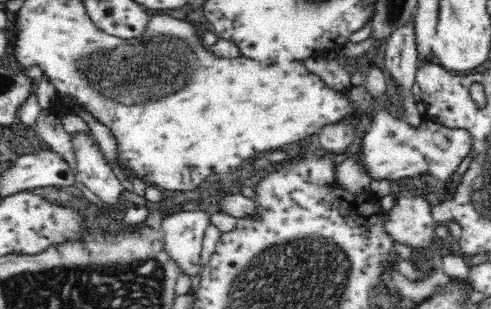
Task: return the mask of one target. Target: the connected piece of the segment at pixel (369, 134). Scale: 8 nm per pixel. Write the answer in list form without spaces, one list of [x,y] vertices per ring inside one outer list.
[[[372,102],[368,109],[375,110],[374,119],[365,135],[360,138],[360,149],[356,154],[358,165],[364,167],[371,181],[392,181],[420,174],[447,181],[456,174],[458,166],[473,151],[473,139],[466,129],[448,128],[430,118],[422,121],[419,127],[412,127],[406,121],[394,118],[384,107],[378,105]]]

